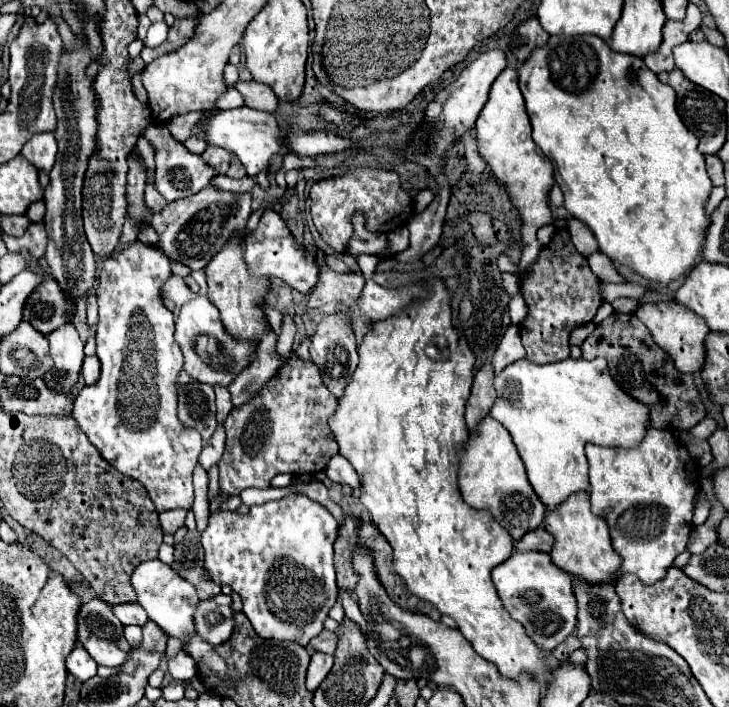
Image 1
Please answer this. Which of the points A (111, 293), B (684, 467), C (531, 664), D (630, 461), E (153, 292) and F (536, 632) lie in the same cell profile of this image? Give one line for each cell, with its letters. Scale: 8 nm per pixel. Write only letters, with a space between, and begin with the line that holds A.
A E
B D
C
F

